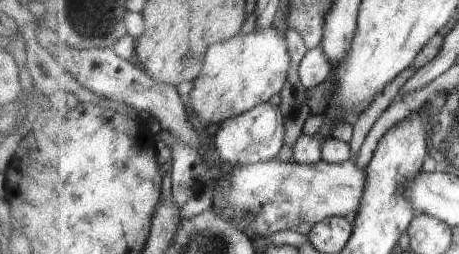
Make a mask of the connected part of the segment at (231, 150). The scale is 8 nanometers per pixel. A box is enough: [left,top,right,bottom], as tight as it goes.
[214,102,285,167]

